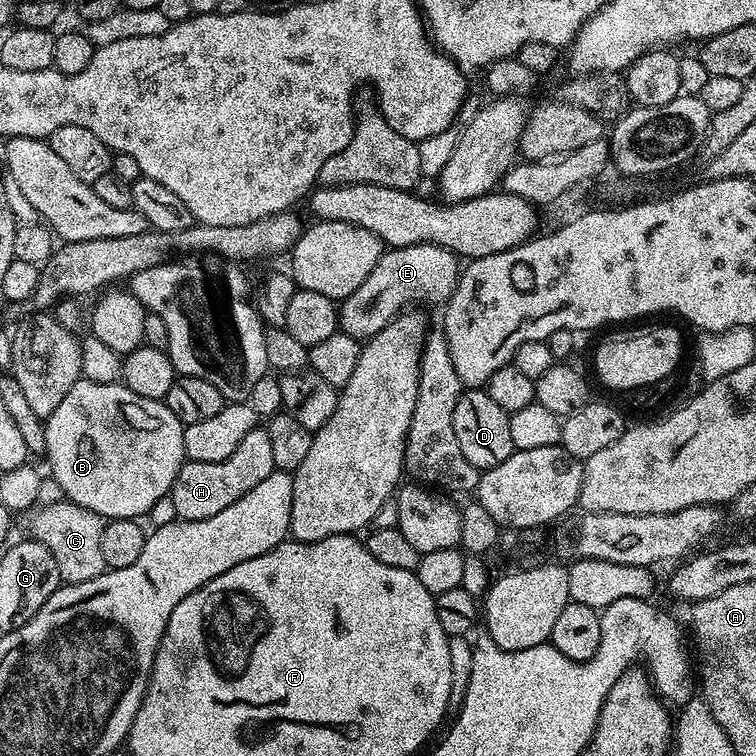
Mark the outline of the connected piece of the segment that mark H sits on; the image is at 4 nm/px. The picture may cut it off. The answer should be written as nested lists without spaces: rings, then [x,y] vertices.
[[[258,426],[242,438],[242,443],[230,458],[222,458],[222,462],[194,462],[188,460],[178,470],[176,481],[170,495],[179,519],[201,520],[214,518],[221,510],[226,510],[233,502],[238,502],[242,494],[250,494],[258,482],[270,478],[272,472],[277,471],[274,466],[274,442],[270,442],[267,427]]]

